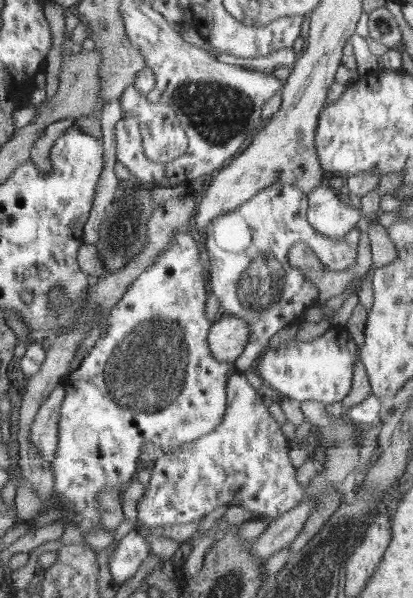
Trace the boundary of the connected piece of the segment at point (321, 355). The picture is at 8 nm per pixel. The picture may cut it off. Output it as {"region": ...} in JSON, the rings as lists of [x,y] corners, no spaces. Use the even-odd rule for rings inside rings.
{"region":[[[331,326],[325,333],[310,341],[294,339],[284,347],[269,349],[257,361],[257,370],[280,396],[299,402],[314,400],[335,404],[345,400],[353,388],[356,362],[360,347],[347,327]]]}

